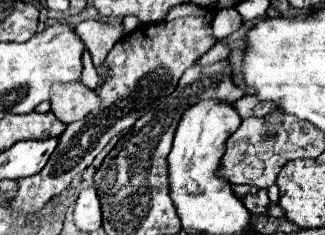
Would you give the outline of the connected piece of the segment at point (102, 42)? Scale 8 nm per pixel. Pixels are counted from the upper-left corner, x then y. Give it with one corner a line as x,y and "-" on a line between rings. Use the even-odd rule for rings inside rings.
83,20
81,24
75,26
75,32
81,36
85,42
93,66
97,74
105,74
105,58
109,50
115,46
115,42
123,36
123,24
107,22
107,20

